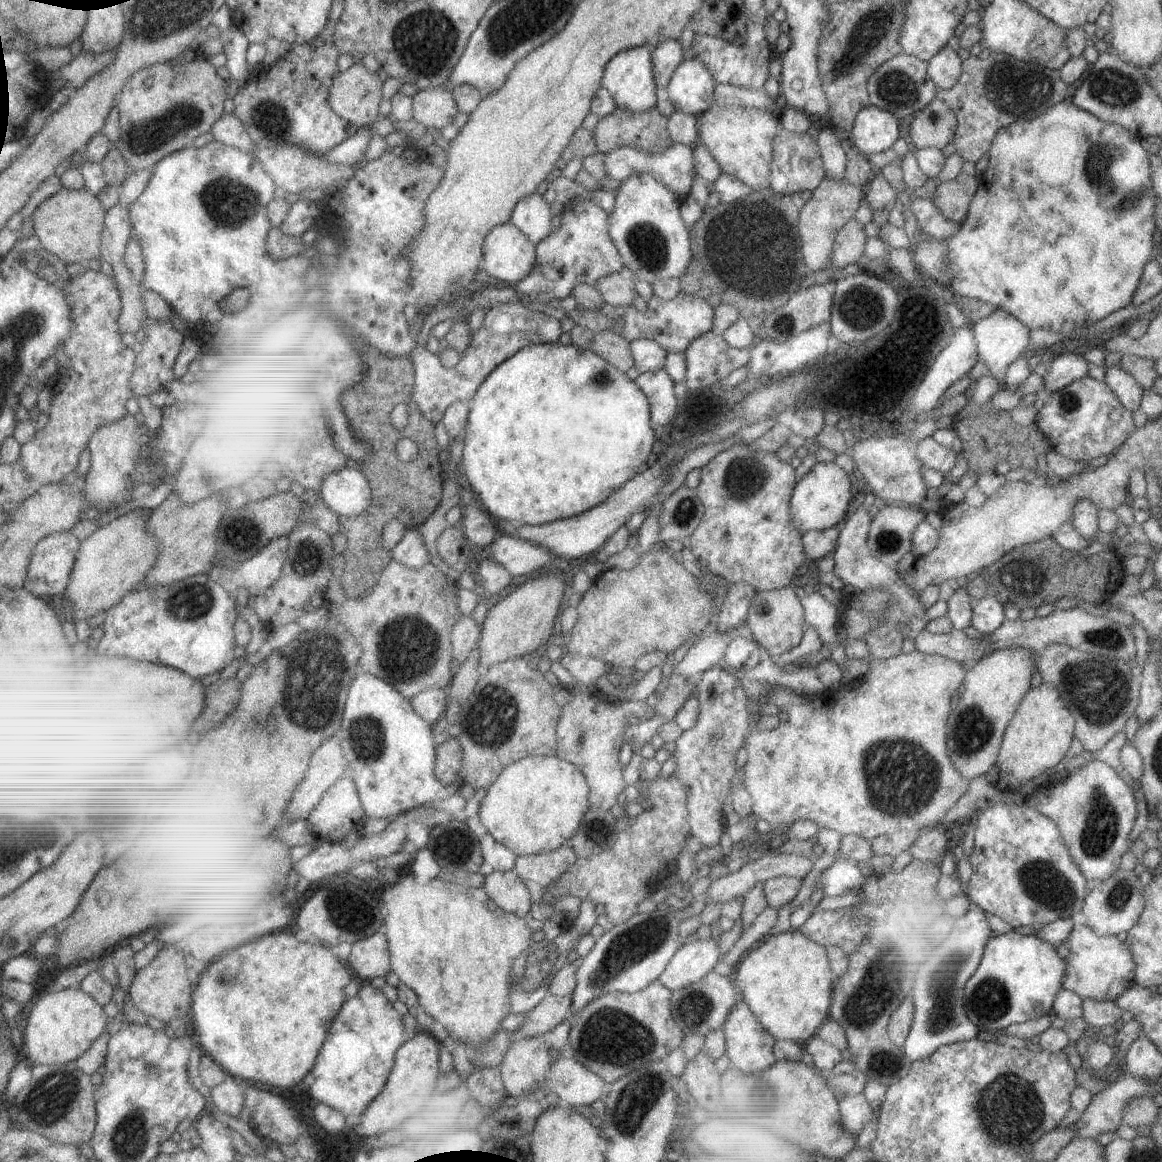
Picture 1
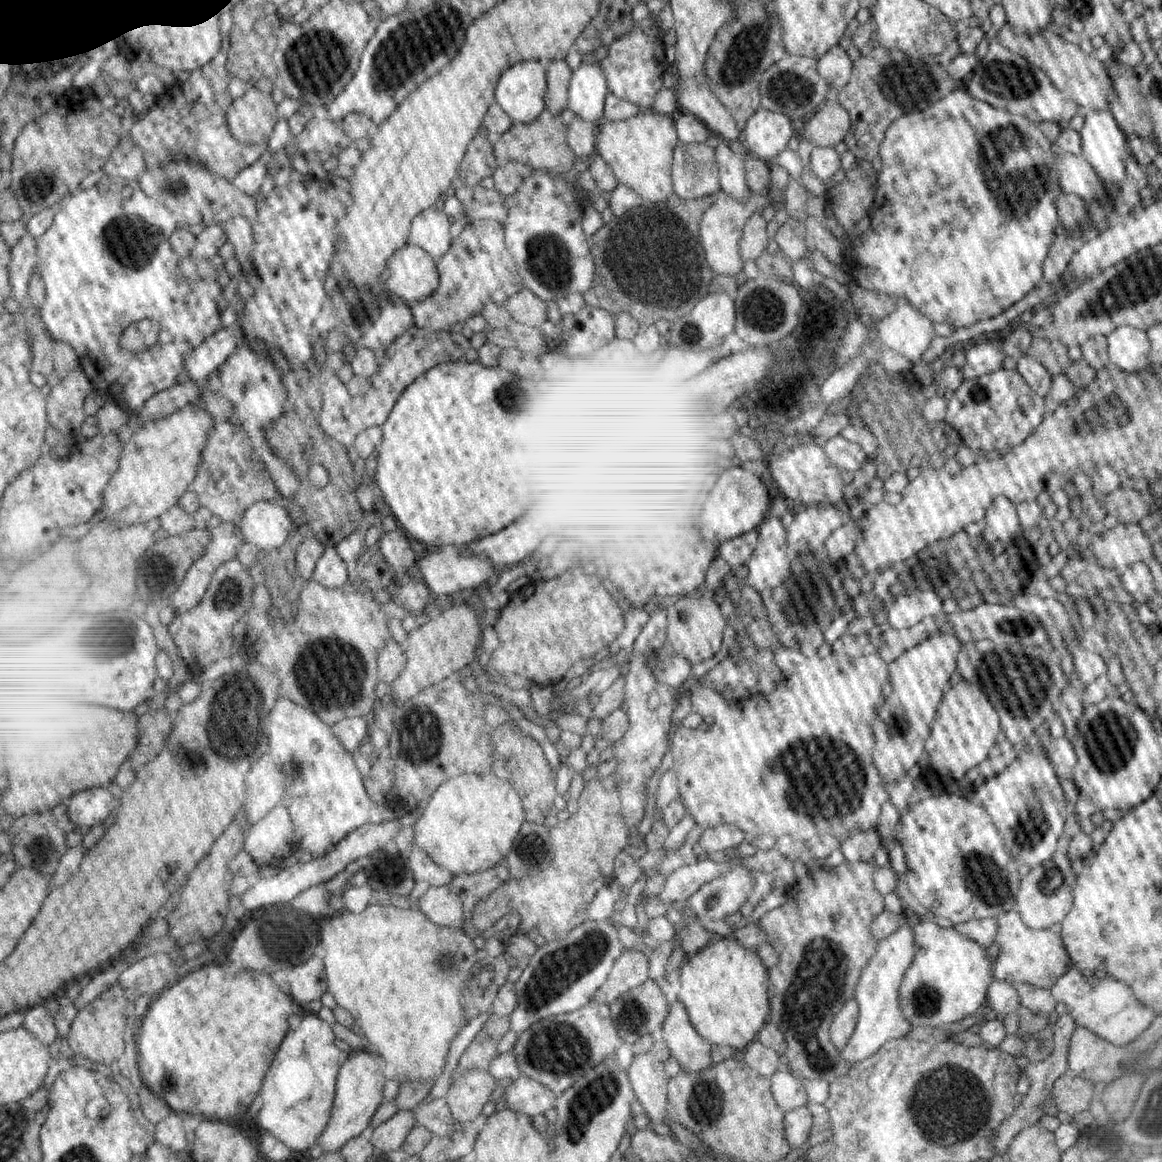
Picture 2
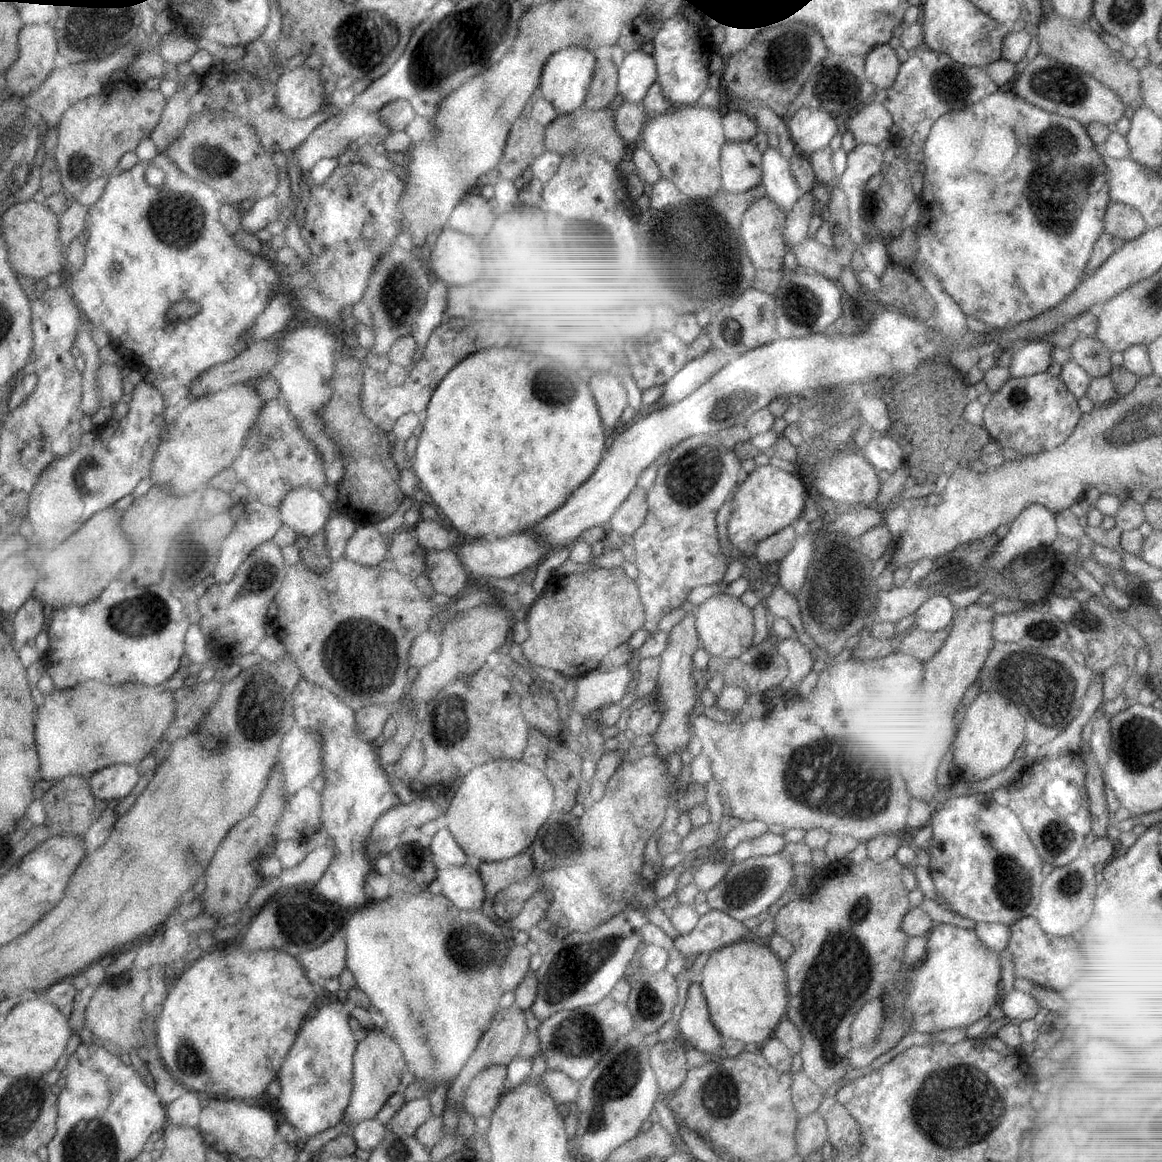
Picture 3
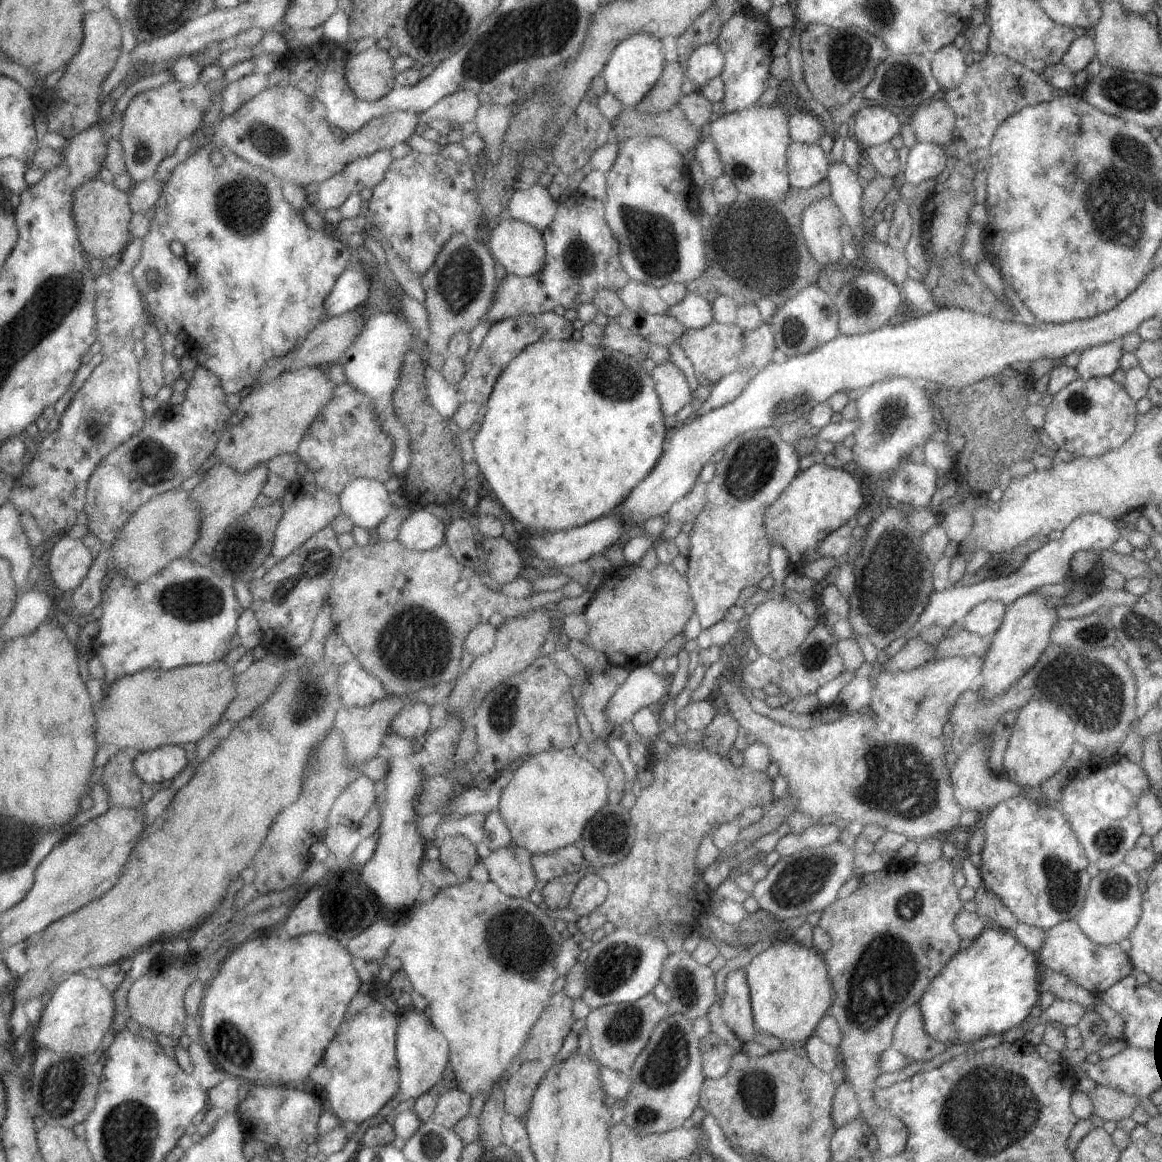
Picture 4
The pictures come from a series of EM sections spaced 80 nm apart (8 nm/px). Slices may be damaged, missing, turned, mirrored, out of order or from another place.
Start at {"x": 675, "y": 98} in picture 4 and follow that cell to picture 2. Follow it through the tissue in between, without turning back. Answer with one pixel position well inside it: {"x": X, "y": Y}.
{"x": 558, "y": 78}

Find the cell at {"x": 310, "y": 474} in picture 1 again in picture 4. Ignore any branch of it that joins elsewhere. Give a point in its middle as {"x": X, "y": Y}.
{"x": 347, "y": 442}

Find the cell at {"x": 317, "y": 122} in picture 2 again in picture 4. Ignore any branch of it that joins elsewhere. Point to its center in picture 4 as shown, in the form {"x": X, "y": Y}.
{"x": 281, "y": 130}

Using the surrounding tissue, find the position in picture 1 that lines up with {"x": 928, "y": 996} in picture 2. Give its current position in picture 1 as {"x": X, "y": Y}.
{"x": 990, "y": 1000}

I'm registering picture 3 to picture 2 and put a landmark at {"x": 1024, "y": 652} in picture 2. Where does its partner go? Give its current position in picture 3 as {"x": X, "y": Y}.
{"x": 1052, "y": 656}

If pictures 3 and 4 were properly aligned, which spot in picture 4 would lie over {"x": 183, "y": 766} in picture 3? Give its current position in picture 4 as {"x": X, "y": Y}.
{"x": 232, "y": 751}

